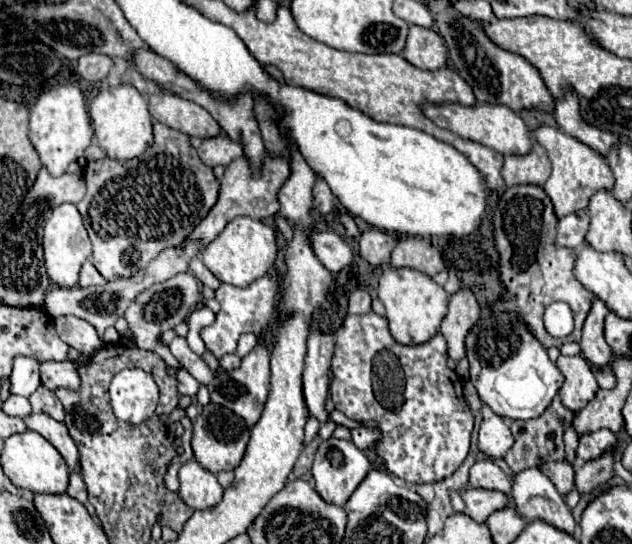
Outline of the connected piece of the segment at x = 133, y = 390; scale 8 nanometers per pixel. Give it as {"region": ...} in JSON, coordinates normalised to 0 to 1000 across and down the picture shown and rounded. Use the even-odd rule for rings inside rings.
{"region":[[[214,676],[182,688],[172,710],[172,728],[179,757],[188,772],[223,779],[245,757],[252,717],[239,688]]]}

